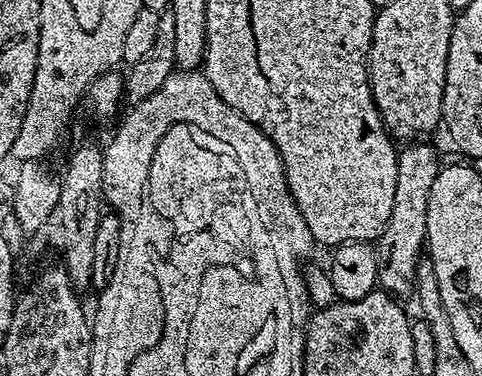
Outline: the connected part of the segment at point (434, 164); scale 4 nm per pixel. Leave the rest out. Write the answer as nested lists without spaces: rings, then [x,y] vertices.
[[[416,140],[397,153],[398,160],[398,184],[394,184],[394,208],[390,212],[390,220],[386,224],[384,233],[378,239],[378,257],[382,263],[380,268],[379,285],[387,293],[397,299],[404,300],[404,297],[411,295],[416,288],[416,269],[422,261],[422,255],[426,250],[428,233],[426,232],[426,216],[428,215],[428,205],[430,204],[431,189],[434,188],[434,180],[438,176],[442,165],[442,159],[436,155],[436,150],[432,146],[427,146],[427,141]]]

